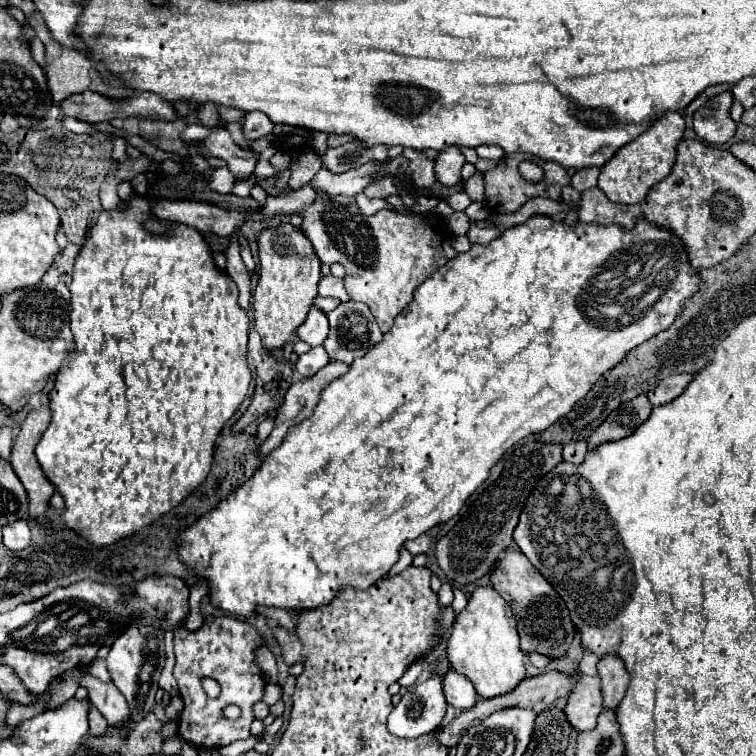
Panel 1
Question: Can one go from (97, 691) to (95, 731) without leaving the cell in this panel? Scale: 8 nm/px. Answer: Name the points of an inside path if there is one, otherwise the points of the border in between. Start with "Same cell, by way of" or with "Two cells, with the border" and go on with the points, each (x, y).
Two cells, with the border (93, 706), (96, 709), (98, 709), (98, 711), (104, 716), (104, 719), (106, 719), (107, 724), (109, 724), (110, 728)

